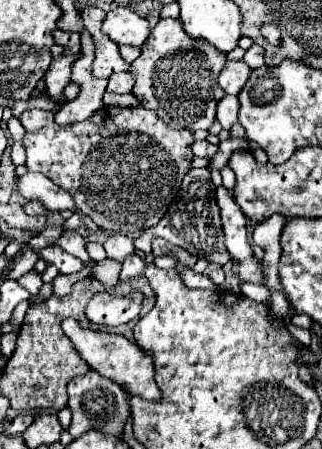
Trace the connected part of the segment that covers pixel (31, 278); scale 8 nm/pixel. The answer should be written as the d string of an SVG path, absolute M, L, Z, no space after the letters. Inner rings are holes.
M31 270L31 272L27 272L27 274L23 274L19 280L17 280L25 290L29 290L33 296L35 294L39 294L39 288L43 286L43 280L41 280L41 274L39 272L35 272L35 270Z

